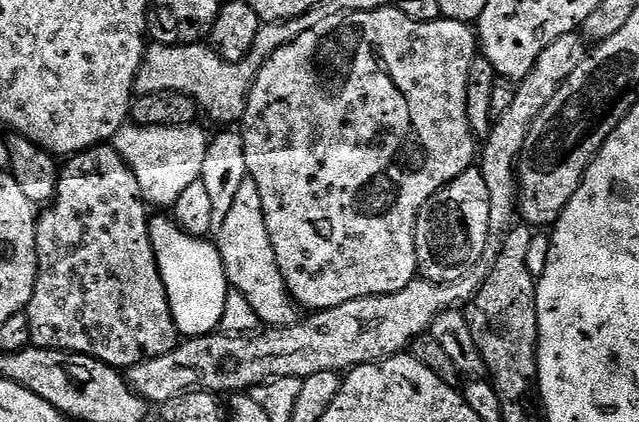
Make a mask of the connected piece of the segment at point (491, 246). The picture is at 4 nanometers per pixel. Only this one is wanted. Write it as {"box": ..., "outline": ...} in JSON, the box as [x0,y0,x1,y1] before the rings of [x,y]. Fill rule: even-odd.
{"box":[125,31,589,406],"outline":[[[578,31],[570,32],[569,34],[561,34],[561,38],[557,38],[557,42],[549,42],[549,46],[545,46],[545,50],[541,50],[541,58],[537,58],[537,62],[533,62],[533,70],[529,70],[529,74],[525,74],[525,78],[518,81],[514,85],[515,93],[511,96],[511,101],[506,101],[505,107],[500,111],[497,119],[491,125],[491,133],[485,138],[484,146],[481,148],[481,171],[485,178],[485,186],[489,189],[489,222],[491,223],[491,236],[487,240],[487,249],[482,258],[477,262],[477,266],[469,274],[465,274],[465,278],[457,278],[457,282],[449,282],[448,284],[438,284],[432,280],[425,280],[422,278],[416,278],[413,282],[409,282],[409,286],[405,286],[405,290],[397,290],[393,294],[381,294],[380,296],[370,296],[369,298],[353,298],[353,302],[345,302],[342,306],[333,306],[332,308],[326,308],[324,312],[311,312],[306,318],[300,319],[298,322],[291,324],[287,328],[267,328],[266,330],[256,331],[254,334],[212,334],[209,336],[192,336],[184,339],[180,344],[173,350],[169,350],[169,354],[161,354],[161,358],[149,358],[145,362],[141,362],[137,366],[126,369],[125,379],[128,384],[131,385],[136,394],[141,399],[146,400],[148,405],[160,406],[165,404],[169,399],[175,398],[178,395],[185,394],[191,391],[203,391],[212,392],[214,394],[243,394],[248,390],[253,389],[261,384],[266,384],[271,380],[295,378],[304,380],[309,378],[313,374],[321,374],[322,372],[338,372],[340,374],[346,373],[348,370],[361,366],[362,364],[376,364],[378,360],[388,360],[390,356],[398,356],[406,353],[410,349],[411,343],[417,339],[417,337],[424,335],[430,329],[431,323],[437,318],[437,314],[441,314],[446,308],[459,308],[460,306],[466,305],[467,301],[477,294],[477,290],[485,282],[485,278],[489,274],[489,270],[493,266],[495,261],[495,255],[499,252],[499,245],[501,243],[500,238],[505,236],[510,231],[512,224],[517,216],[518,207],[518,175],[517,167],[520,158],[527,146],[527,135],[529,130],[533,126],[533,122],[537,118],[537,114],[541,114],[541,110],[545,110],[545,106],[549,106],[549,101],[553,99],[553,94],[557,94],[557,90],[561,90],[561,86],[566,84],[569,74],[573,74],[573,70],[577,70],[577,66],[581,66],[581,62],[585,62],[587,53],[589,51],[589,44],[586,39]]]}

